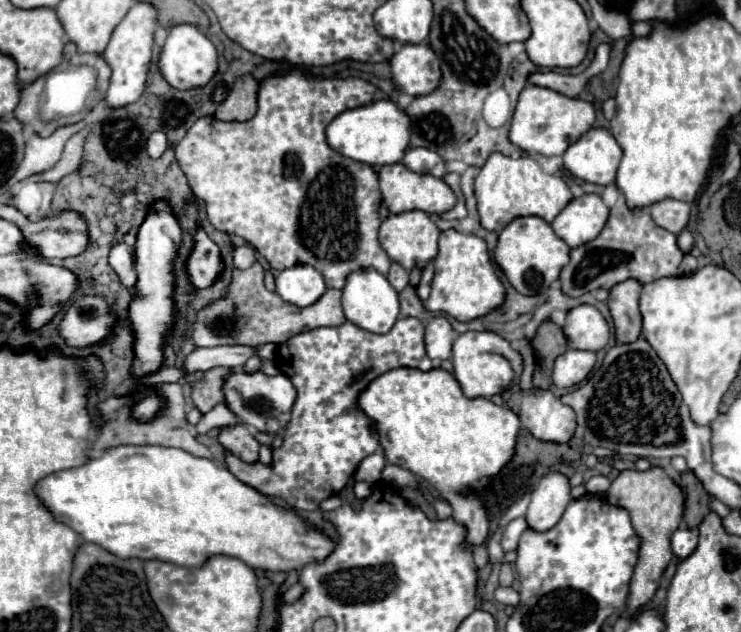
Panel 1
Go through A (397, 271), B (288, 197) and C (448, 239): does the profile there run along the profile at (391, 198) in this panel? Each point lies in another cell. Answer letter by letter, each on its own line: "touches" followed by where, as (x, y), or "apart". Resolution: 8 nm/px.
A: apart
B: touches (379, 189)
C: apart

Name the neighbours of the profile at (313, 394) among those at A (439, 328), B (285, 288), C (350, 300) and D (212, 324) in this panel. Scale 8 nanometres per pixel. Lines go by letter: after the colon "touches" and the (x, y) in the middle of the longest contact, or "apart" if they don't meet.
A: touches (424, 345)
B: apart
C: touches (372, 332)
D: touches (310, 330)

